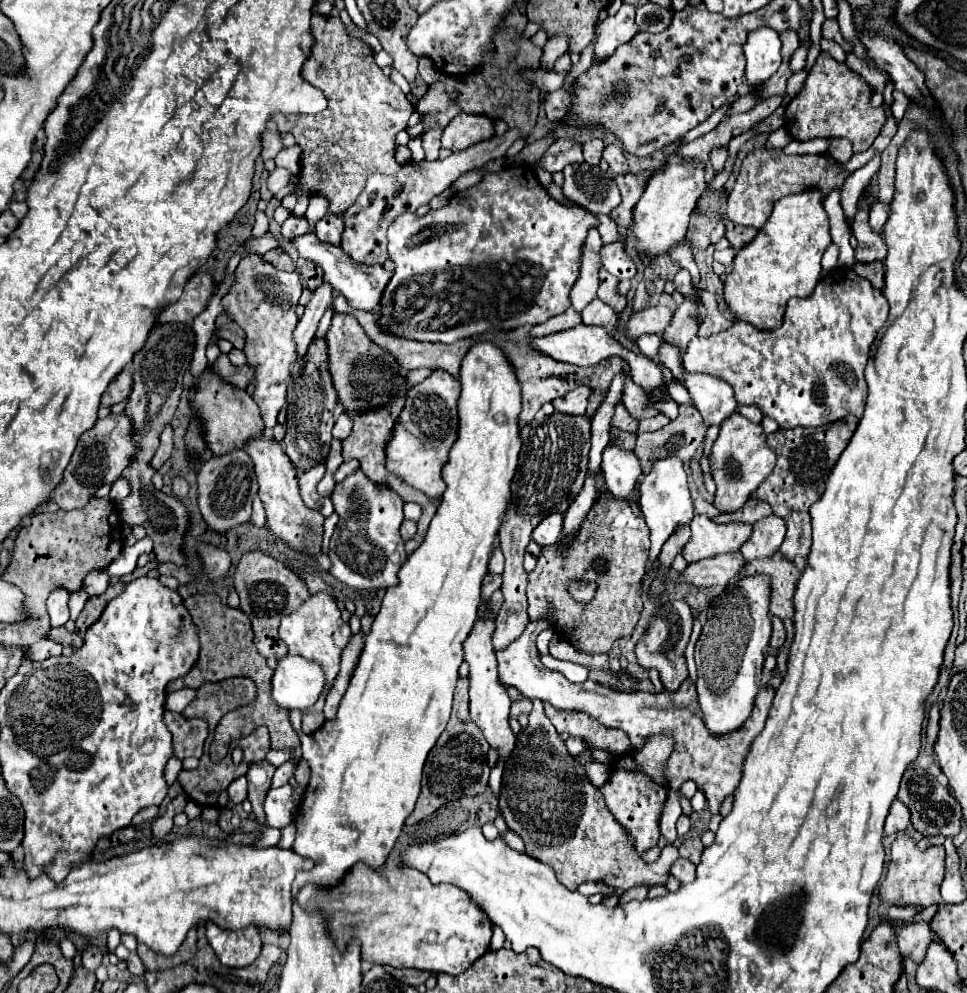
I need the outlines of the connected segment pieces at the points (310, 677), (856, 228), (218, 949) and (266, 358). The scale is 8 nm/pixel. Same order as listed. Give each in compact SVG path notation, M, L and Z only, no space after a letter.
M301 656L279 660L273 676L273 698L281 708L309 708L317 702L325 686L323 668Z
M865 190L863 192L863 200L861 206L857 208L857 214L853 220L849 220L849 228L855 234L859 246L855 248L855 258L857 262L875 262L875 260L885 260L887 256L887 244L883 240L883 234L875 234L875 230L869 226L869 206L875 200L875 192L873 190Z
M213 922L205 924L207 940L217 958L231 968L243 968L251 964L261 952L261 938L255 926L243 930L223 930Z
M243 256L237 270L235 282L229 294L223 298L223 308L229 318L235 320L245 330L245 348L247 366L255 368L253 372L253 400L261 408L265 428L275 428L277 414L285 406L285 388L291 376L291 366L297 360L293 330L297 326L297 300L301 296L301 280L295 272L281 272L265 262L261 256Z

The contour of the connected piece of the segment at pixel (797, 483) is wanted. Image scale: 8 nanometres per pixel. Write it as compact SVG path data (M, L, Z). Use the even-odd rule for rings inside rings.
M847 418L821 426L821 428L795 428L795 430L777 430L767 436L767 444L777 452L777 464L771 476L755 490L753 498L767 500L777 516L787 524L787 536L781 544L781 552L787 558L807 556L811 548L811 516L809 508L817 502L825 490L825 480L839 460L841 452L849 444L857 428L857 418Z

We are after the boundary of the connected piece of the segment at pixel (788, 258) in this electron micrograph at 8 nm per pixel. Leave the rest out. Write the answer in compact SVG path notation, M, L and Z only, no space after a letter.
M811 189L809 192L785 196L775 202L773 214L765 222L765 226L759 230L759 234L741 250L737 250L733 258L733 268L725 278L723 286L723 298L727 308L733 312L737 320L749 322L757 326L759 330L775 330L783 322L785 306L787 300L797 296L797 298L807 298L815 290L819 278L821 278L821 256L825 248L831 244L831 234L829 234L829 218L827 212L823 210L821 202L821 192Z

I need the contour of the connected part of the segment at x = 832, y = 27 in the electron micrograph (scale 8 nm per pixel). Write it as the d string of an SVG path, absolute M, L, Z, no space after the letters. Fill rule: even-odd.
M825 20L823 22L823 38L835 40L839 46L845 48L845 52L853 52L853 44L841 36L841 30L839 30L837 20Z

